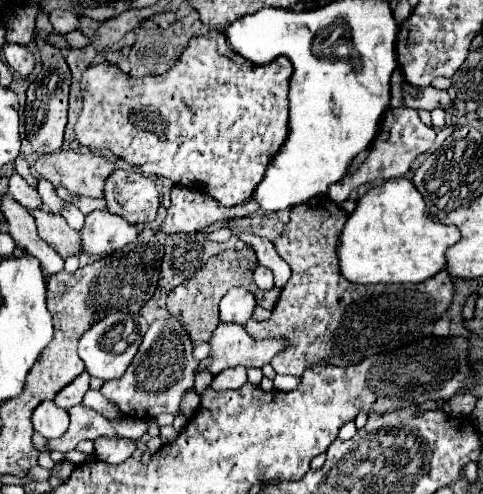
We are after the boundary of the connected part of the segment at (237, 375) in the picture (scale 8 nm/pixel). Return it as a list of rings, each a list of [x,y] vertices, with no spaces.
[[[236,366],[236,368],[228,368],[224,372],[220,372],[218,376],[214,376],[212,380],[212,388],[214,390],[238,390],[248,382],[246,378],[246,368]]]

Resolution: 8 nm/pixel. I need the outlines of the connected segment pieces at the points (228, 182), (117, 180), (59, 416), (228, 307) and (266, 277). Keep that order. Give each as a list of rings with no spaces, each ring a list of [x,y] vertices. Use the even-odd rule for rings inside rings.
[[[212,30],[206,36],[192,38],[190,44],[186,46],[186,50],[182,52],[180,60],[168,72],[164,72],[160,76],[132,78],[132,76],[124,74],[120,68],[116,68],[108,62],[94,64],[94,66],[86,68],[86,72],[82,74],[82,80],[80,80],[82,96],[84,96],[84,108],[82,108],[82,114],[80,114],[80,118],[74,126],[74,132],[76,132],[76,138],[80,140],[82,146],[88,146],[88,148],[94,148],[94,150],[110,150],[118,158],[124,158],[128,164],[142,168],[144,174],[156,174],[156,176],[170,178],[174,184],[180,184],[180,186],[186,186],[186,188],[192,188],[192,190],[200,190],[200,192],[216,198],[224,206],[236,206],[236,204],[242,204],[242,202],[252,198],[256,186],[264,178],[266,166],[270,164],[274,154],[280,150],[280,146],[288,138],[288,84],[290,84],[290,76],[292,76],[292,62],[288,58],[276,58],[270,64],[258,66],[250,60],[244,60],[240,54],[236,54],[230,48],[230,44],[226,42],[224,32]]]
[[[114,170],[104,188],[108,212],[122,216],[130,224],[146,224],[156,218],[158,190],[154,180],[128,170]]]
[[[46,400],[34,410],[32,424],[34,424],[34,430],[40,432],[46,440],[60,438],[68,430],[68,412],[58,408],[54,402]]]
[[[236,286],[226,292],[220,302],[220,322],[224,324],[246,324],[256,308],[256,298],[250,290]]]
[[[258,266],[254,270],[254,282],[256,282],[258,288],[270,290],[274,286],[274,282],[272,282],[272,270],[270,268],[264,268],[264,266]]]

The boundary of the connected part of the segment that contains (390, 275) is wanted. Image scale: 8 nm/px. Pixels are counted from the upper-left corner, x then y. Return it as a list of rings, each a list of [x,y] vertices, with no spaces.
[[[396,178],[388,180],[382,186],[370,188],[360,200],[356,210],[348,216],[342,232],[340,232],[340,244],[338,244],[338,264],[340,272],[348,282],[358,284],[404,284],[404,282],[424,282],[438,274],[444,266],[444,254],[446,248],[456,244],[460,240],[460,230],[456,226],[446,226],[442,222],[436,222],[428,216],[426,204],[420,196],[420,192],[414,188],[414,184],[408,178]]]

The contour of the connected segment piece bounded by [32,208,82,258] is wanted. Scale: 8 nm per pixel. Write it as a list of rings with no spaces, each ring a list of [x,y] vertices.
[[[32,210],[32,216],[36,218],[38,234],[44,242],[48,242],[62,258],[78,256],[82,252],[82,244],[78,240],[78,232],[68,226],[68,222],[62,216],[44,212],[44,210]]]

